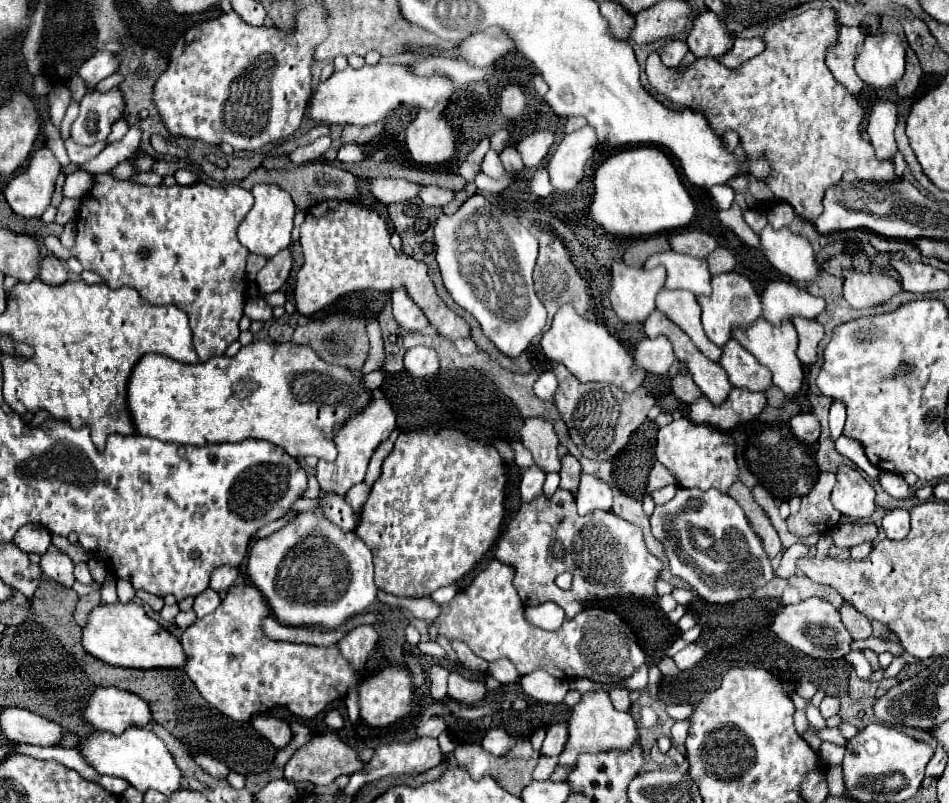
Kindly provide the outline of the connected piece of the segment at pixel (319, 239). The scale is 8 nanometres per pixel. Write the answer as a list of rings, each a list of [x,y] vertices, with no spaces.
[[[323,200],[305,216],[299,242],[305,262],[297,274],[295,306],[301,314],[311,316],[313,312],[323,310],[339,296],[347,296],[349,292],[393,292],[397,288],[405,288],[409,298],[423,310],[429,324],[437,328],[437,334],[449,340],[469,338],[469,324],[449,310],[437,296],[435,286],[427,274],[427,266],[405,252],[397,252],[391,246],[387,224],[373,210],[353,202]]]

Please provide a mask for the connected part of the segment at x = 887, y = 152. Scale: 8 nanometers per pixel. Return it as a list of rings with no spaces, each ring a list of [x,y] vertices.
[[[879,100],[877,104],[873,104],[871,114],[869,114],[867,134],[875,148],[877,160],[893,160],[893,156],[897,154],[897,144],[893,138],[895,126],[897,126],[895,104],[885,102],[885,100]]]

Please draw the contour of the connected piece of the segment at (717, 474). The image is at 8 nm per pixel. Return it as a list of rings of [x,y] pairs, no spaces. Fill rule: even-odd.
[[[687,418],[673,420],[669,426],[659,430],[655,458],[677,478],[681,488],[717,488],[727,492],[727,488],[737,480],[735,442],[731,436],[705,424],[693,424]]]

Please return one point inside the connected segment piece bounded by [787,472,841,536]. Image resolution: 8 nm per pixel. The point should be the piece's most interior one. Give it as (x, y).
(817, 516)

